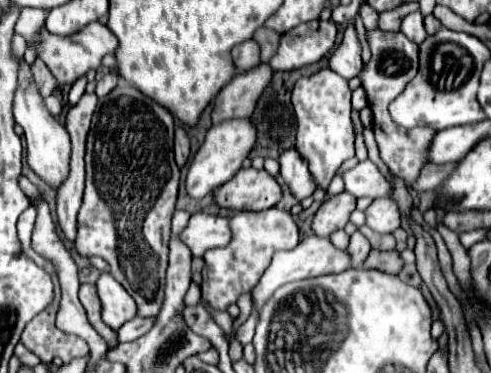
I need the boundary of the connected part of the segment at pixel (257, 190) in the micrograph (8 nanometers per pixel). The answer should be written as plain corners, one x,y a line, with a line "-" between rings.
241,168
229,182
213,190
213,200
229,210
267,210
281,200
281,186
265,170

